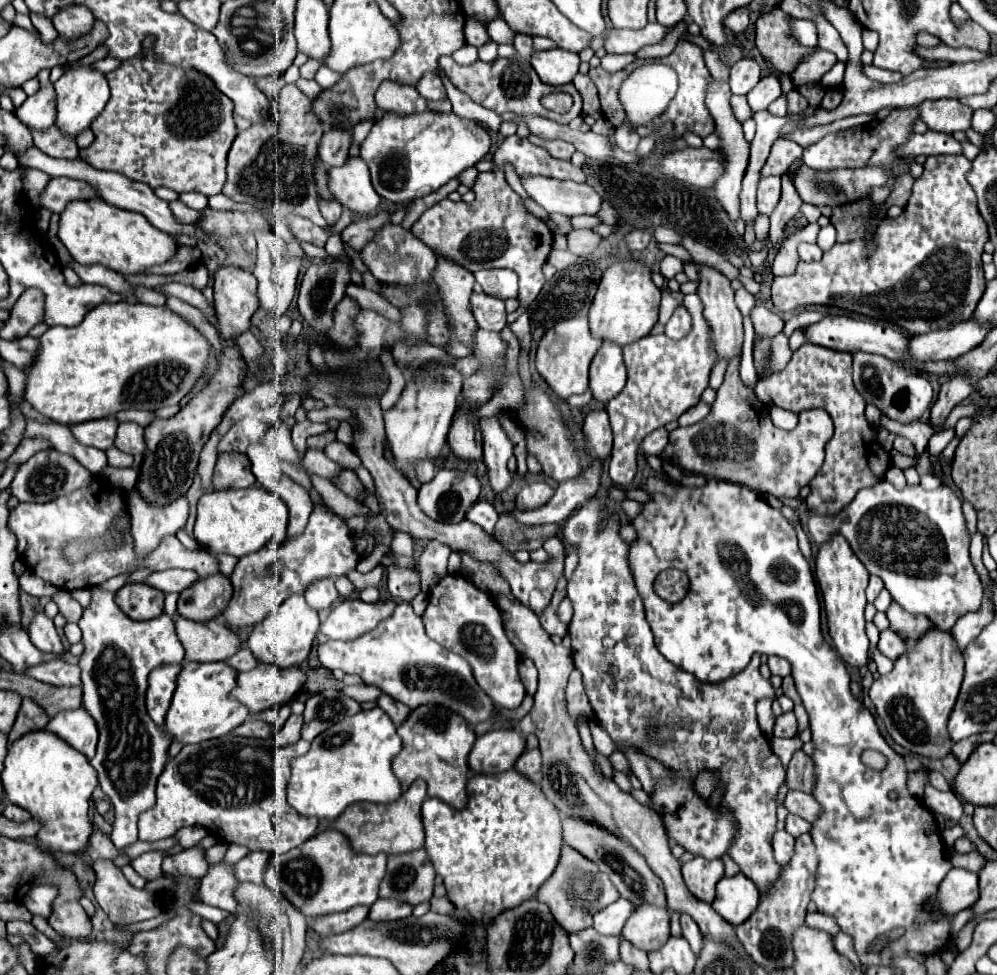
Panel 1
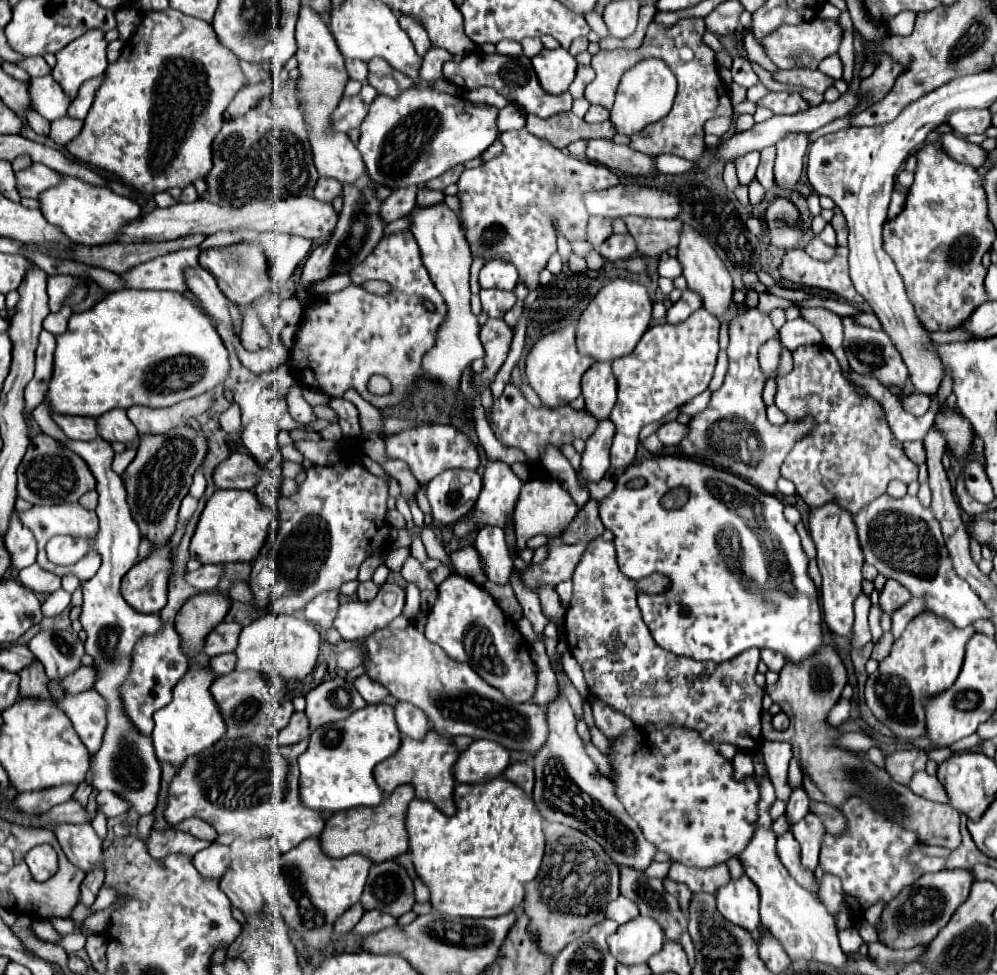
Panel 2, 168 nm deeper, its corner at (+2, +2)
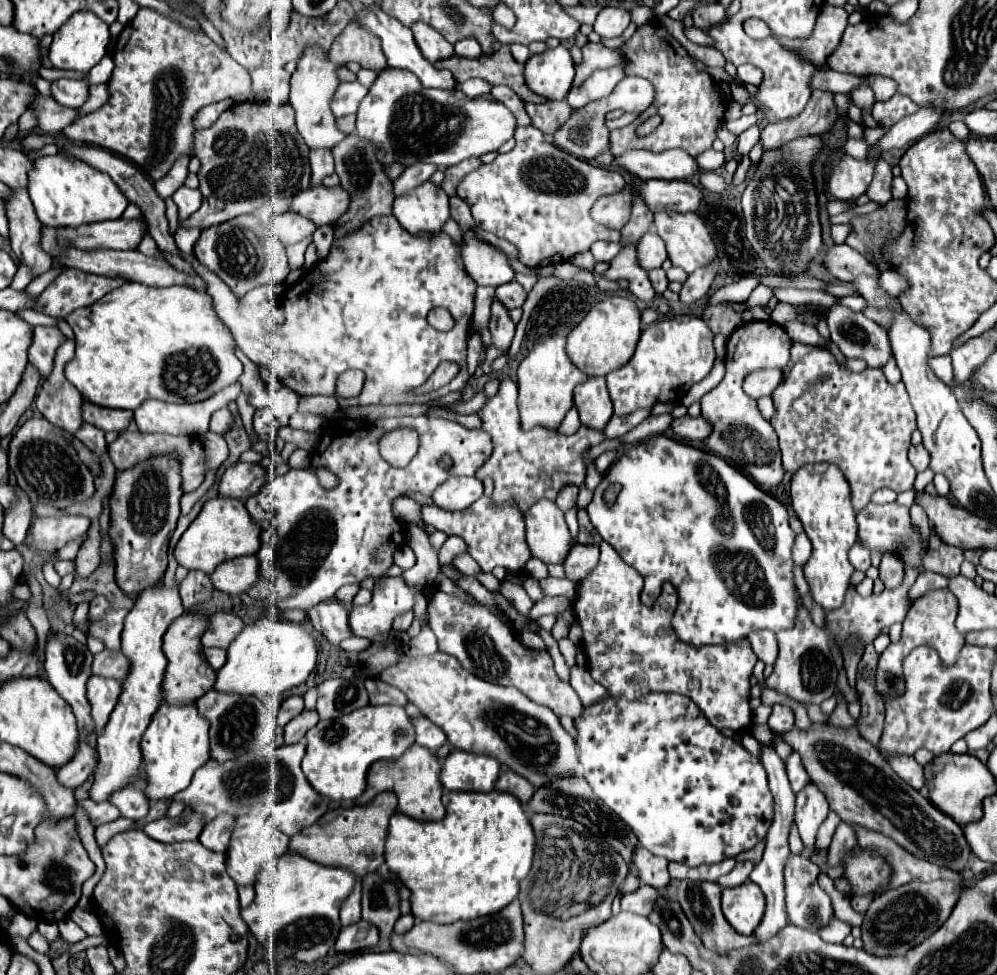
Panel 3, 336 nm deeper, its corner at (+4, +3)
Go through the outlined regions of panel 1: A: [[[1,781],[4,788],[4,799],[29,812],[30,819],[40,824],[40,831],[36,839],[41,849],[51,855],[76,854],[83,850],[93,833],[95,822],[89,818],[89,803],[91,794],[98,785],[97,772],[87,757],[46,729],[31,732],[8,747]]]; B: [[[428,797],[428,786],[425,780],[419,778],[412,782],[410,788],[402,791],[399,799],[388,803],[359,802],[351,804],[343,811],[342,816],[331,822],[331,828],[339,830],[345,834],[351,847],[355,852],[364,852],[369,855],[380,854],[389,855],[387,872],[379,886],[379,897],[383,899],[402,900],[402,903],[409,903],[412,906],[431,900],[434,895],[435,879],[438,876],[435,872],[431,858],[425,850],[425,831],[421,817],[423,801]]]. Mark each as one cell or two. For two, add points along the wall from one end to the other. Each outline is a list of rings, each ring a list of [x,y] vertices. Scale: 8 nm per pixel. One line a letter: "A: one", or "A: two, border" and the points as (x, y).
A: one
B: two, border (423, 847), (406, 851), (389, 855)

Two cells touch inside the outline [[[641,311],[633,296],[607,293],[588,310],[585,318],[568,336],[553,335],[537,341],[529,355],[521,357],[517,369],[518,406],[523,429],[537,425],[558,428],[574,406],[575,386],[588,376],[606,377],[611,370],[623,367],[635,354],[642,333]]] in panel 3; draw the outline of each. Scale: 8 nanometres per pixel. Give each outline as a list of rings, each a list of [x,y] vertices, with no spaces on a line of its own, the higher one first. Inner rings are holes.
[[[607,293],[588,310],[585,318],[566,336],[566,352],[588,376],[606,377],[611,370],[623,367],[635,354],[642,333],[641,311],[633,296]]]
[[[566,336],[544,338],[526,352],[529,355],[525,359],[521,357],[516,375],[520,423],[526,430],[537,425],[558,428],[571,406],[574,406],[575,386],[586,381],[588,375],[567,355]]]

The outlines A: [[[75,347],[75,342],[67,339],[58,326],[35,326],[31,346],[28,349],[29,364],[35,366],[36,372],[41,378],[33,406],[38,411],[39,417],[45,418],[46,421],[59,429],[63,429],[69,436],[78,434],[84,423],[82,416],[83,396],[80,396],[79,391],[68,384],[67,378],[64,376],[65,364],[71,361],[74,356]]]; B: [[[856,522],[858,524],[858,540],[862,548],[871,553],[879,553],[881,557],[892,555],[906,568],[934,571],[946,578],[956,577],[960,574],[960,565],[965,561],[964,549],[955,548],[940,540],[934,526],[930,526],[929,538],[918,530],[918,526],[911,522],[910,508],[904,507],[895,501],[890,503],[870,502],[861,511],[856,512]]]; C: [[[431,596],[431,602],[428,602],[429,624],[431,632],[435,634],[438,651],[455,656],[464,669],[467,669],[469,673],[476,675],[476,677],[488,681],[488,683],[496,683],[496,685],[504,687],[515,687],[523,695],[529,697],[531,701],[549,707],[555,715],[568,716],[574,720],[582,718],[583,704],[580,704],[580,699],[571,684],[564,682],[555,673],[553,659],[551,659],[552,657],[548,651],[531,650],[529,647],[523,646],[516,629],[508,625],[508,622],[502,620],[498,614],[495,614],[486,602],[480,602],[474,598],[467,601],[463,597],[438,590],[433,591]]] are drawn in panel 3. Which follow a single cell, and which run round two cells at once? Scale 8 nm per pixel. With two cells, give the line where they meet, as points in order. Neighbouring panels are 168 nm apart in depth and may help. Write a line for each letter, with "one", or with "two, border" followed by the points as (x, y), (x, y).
A: two, border (66, 338), (55, 351), (53, 368), (50, 374), (41, 380)
B: two, border (927, 539), (928, 551), (925, 554), (924, 563), (921, 566), (922, 569)
C: one

